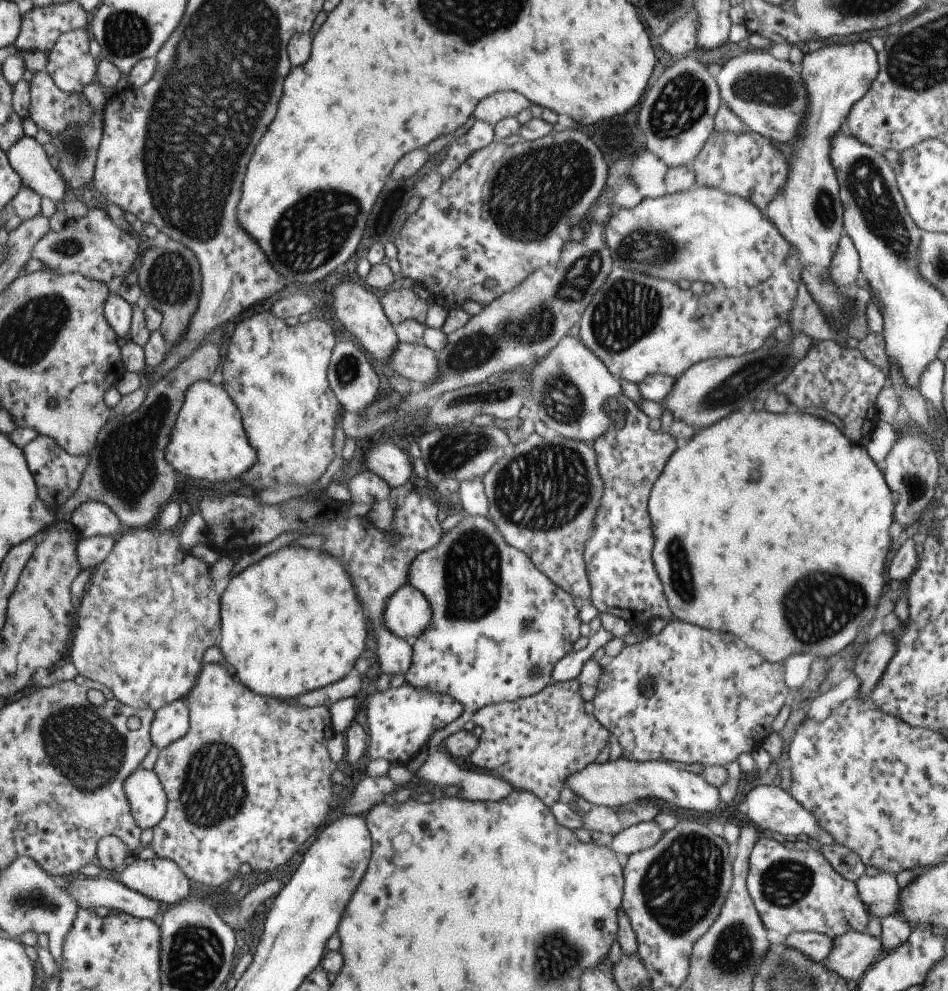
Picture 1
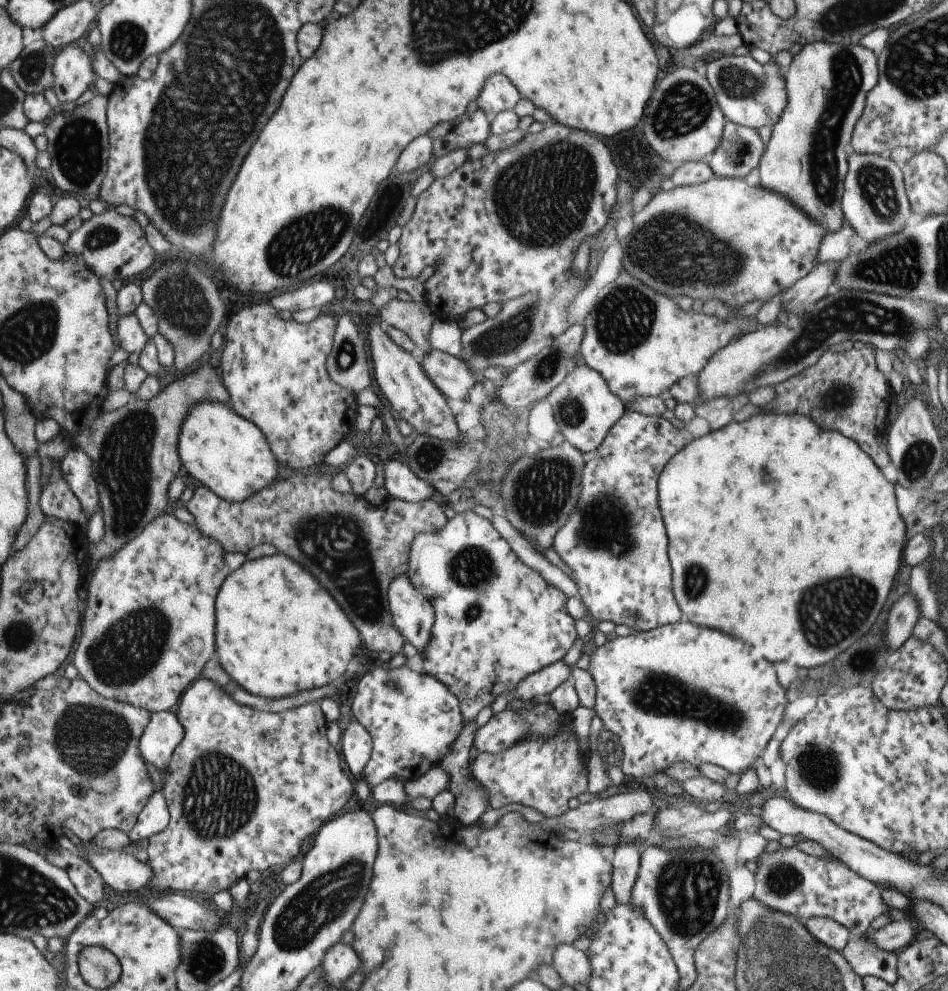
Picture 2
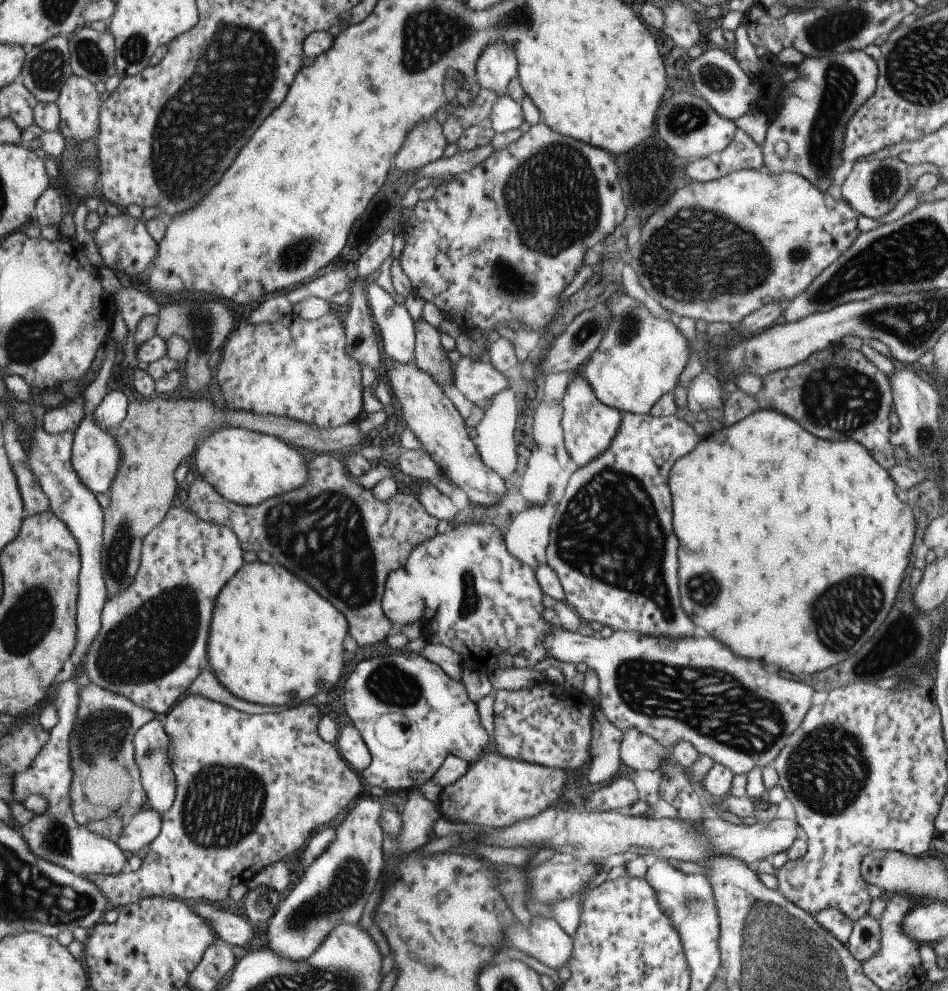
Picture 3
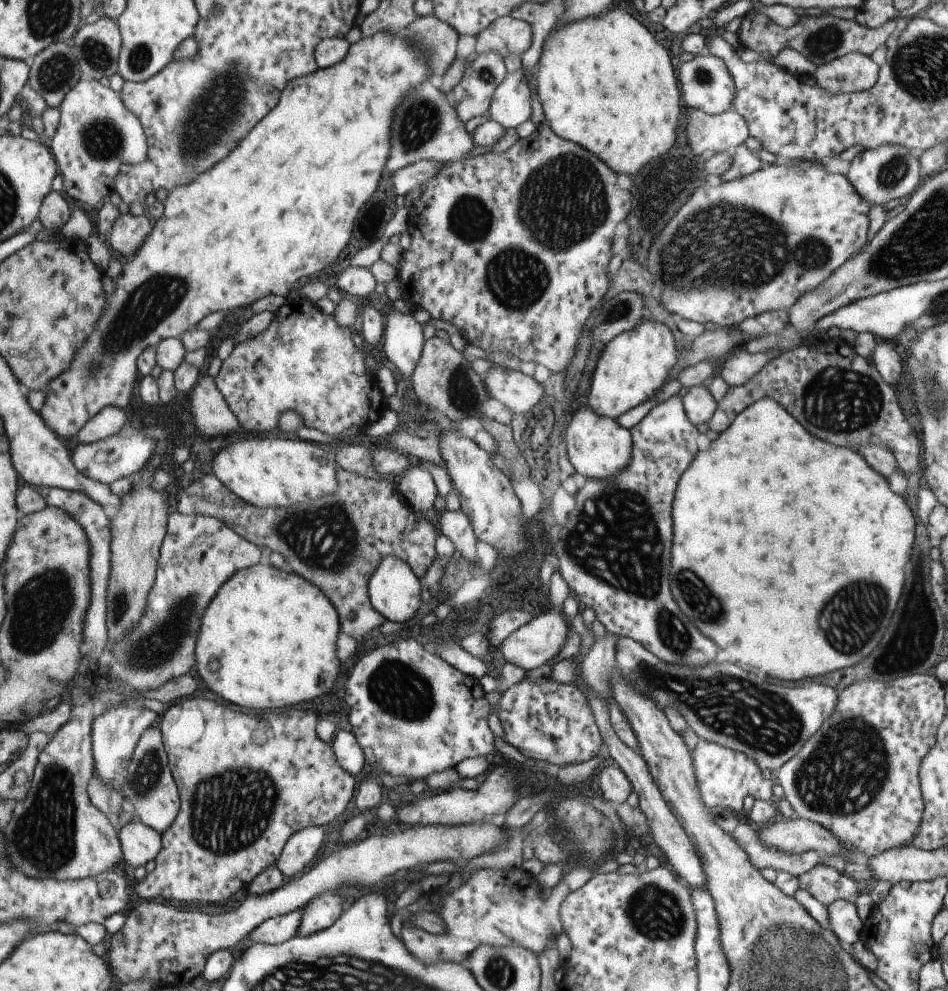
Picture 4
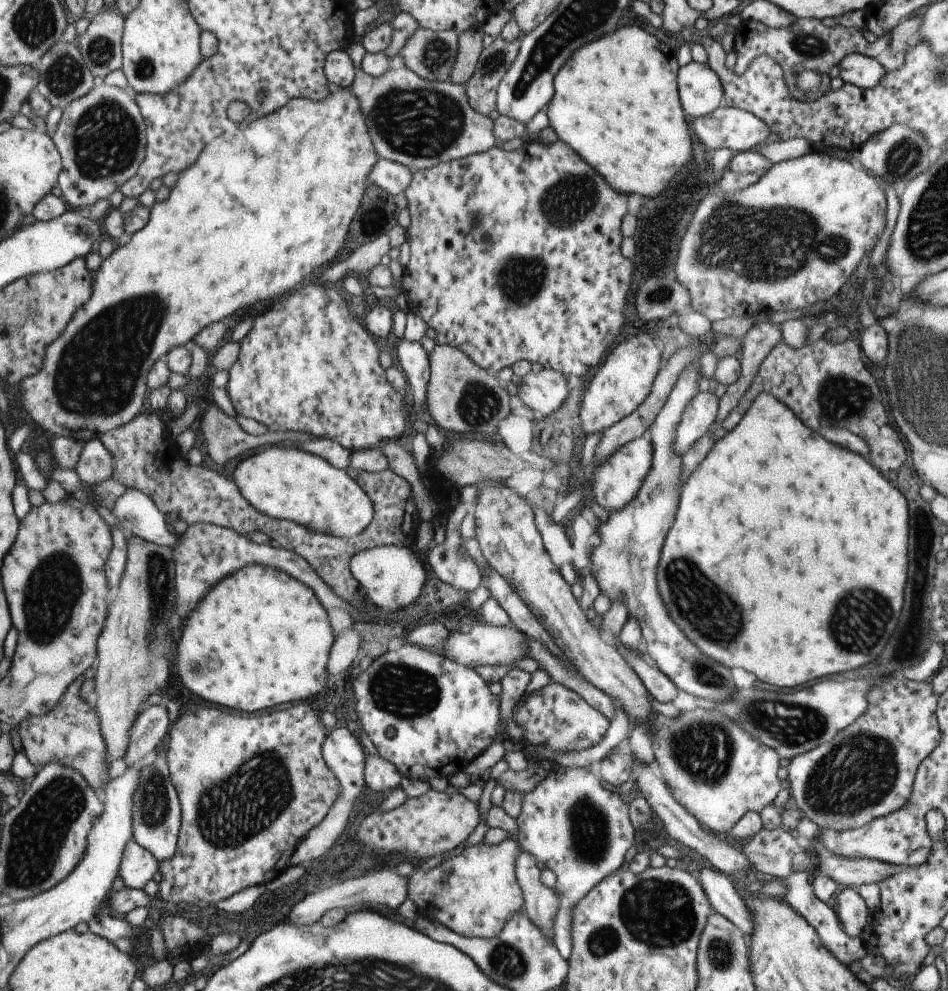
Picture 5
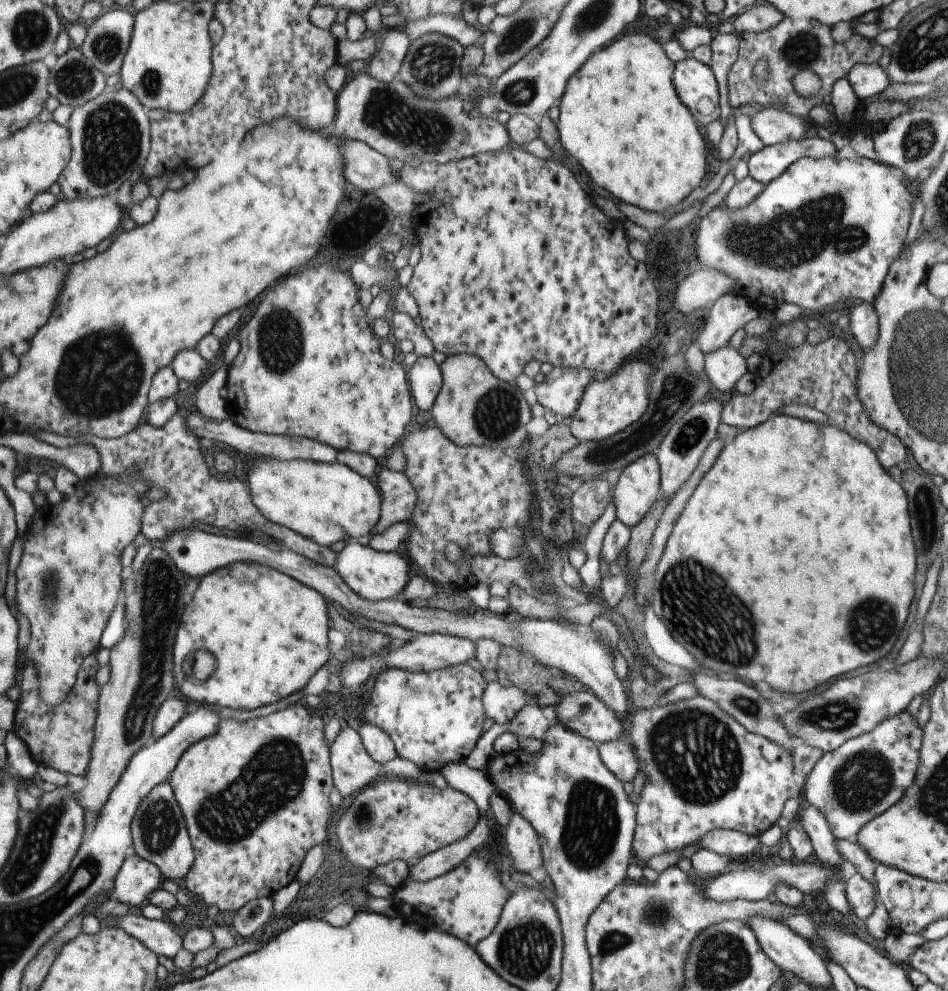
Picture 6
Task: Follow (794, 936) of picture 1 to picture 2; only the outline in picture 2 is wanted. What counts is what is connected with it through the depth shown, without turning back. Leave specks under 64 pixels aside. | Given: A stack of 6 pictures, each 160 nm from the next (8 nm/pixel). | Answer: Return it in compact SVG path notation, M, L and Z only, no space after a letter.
M825 917L807 919L803 926L815 941L839 953L847 944L848 939L851 938L851 935L845 927Z

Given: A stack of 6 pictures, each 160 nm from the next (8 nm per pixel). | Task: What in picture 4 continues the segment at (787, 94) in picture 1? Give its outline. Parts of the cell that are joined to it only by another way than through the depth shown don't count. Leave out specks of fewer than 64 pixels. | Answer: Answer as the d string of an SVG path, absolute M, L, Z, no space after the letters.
M708 52L682 63L677 72L677 80L686 108L697 109L708 115L718 115L732 106L736 93L732 76L725 63Z

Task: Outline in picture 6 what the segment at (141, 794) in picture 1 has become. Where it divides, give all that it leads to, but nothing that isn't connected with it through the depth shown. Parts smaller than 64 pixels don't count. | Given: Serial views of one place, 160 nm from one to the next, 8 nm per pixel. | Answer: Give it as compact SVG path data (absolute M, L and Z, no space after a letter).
M130 852L116 876L113 898L129 904L131 911L141 909L149 900L150 894L159 886L159 871L151 861Z

